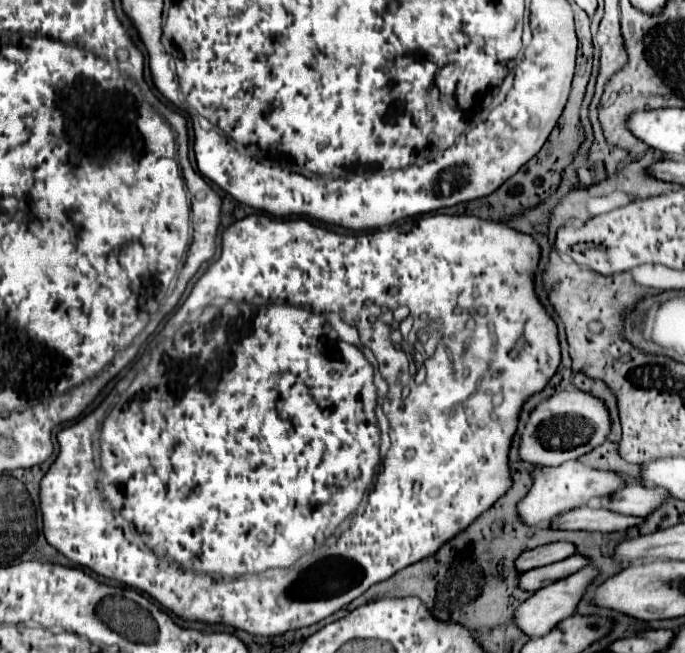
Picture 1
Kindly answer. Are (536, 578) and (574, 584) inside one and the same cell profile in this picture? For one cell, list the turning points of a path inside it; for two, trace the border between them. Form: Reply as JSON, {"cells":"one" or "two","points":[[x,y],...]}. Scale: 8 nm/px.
{"cells":"two","points":[[532,594],[588,566]]}

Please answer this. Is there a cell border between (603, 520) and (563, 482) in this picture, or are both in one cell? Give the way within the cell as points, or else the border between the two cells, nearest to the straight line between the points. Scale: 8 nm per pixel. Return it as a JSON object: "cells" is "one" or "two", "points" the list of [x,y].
{"cells":"two","points":[[549,525],[553,519],[556,519],[565,511],[570,511],[578,506],[597,504]]}

